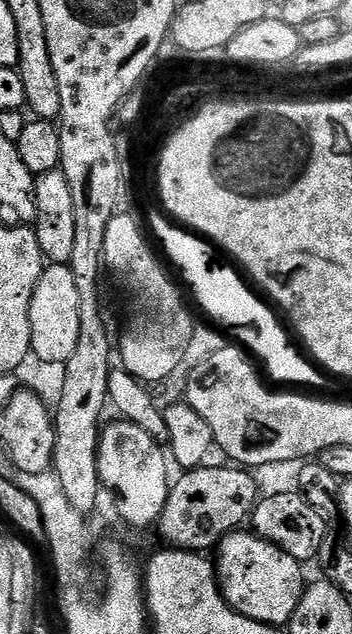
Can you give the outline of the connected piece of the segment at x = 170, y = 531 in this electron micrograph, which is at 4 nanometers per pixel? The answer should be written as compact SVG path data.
M200 466L182 473L179 481L170 485L167 493L167 501L163 507L163 513L159 515L157 529L159 536L166 547L178 548L181 552L206 553L206 548L214 549L219 541L227 537L230 532L242 529L248 523L249 517L255 511L257 503L257 491L254 475L250 471L239 466L229 468L207 468Z

